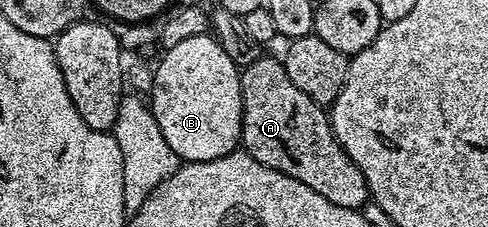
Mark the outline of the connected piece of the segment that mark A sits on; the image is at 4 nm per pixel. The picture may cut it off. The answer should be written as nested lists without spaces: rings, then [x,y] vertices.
[[[263,55],[256,63],[245,66],[241,70],[242,78],[242,140],[241,148],[256,163],[264,163],[264,167],[272,167],[272,171],[281,171],[284,175],[292,175],[292,179],[300,179],[324,195],[328,203],[336,203],[336,207],[348,207],[361,210],[370,201],[368,183],[352,163],[352,159],[340,147],[330,125],[327,110],[318,105],[292,79],[288,79],[288,71],[281,60],[270,55]]]

